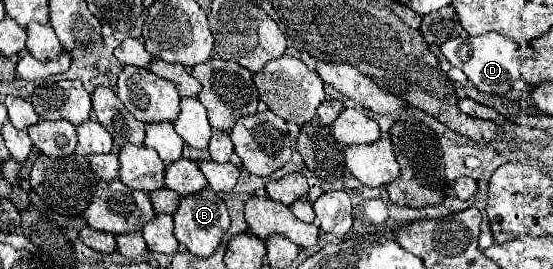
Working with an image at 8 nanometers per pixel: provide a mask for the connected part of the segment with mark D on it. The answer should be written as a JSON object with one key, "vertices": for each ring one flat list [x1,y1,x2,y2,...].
{"vertices":[[488,32,480,36,468,36,468,38,454,38,448,40,440,46,442,54,448,58,448,62,456,68,460,68,468,80,482,92,492,92,492,94,506,94,516,80,522,78,522,50,518,48,516,42,504,38,502,34]]}

